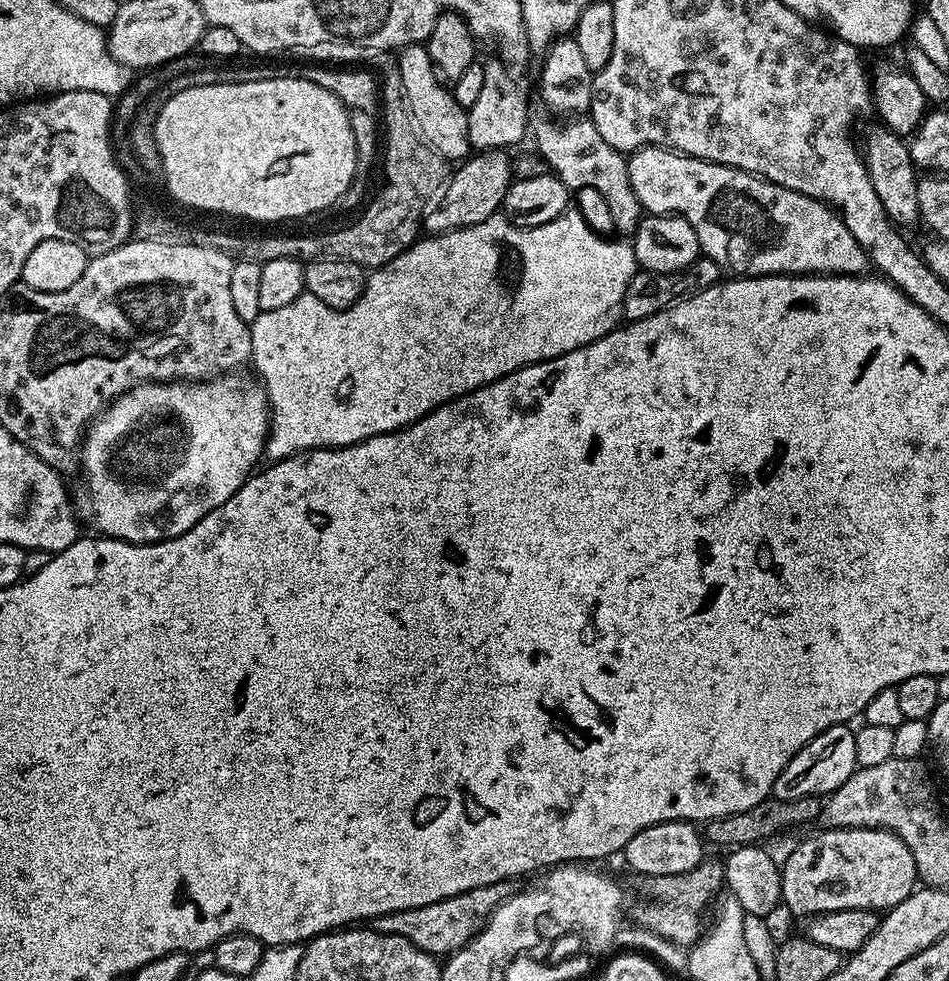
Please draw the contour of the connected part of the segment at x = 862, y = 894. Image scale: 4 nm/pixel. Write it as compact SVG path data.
M824 828L808 836L785 860L780 869L780 894L783 907L796 916L811 917L822 912L847 908L887 910L905 900L918 887L914 854L893 832L884 828Z

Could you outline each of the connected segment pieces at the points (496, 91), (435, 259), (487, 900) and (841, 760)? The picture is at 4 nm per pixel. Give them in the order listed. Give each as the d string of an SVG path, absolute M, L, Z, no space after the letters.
M499 58L487 61L484 64L482 91L478 93L474 106L466 109L468 142L480 152L511 149L511 144L518 143L528 128L528 96L522 89L516 88L516 80L507 70L505 61Z
M579 210L563 212L561 216L554 218L554 222L546 222L546 226L533 228L519 228L502 214L497 214L469 228L455 228L453 232L428 234L417 239L405 252L398 254L398 258L367 273L364 289L354 306L331 308L318 298L301 294L294 298L294 302L289 302L278 310L260 312L250 327L251 363L256 364L256 372L260 375L258 380L264 395L268 397L270 409L270 427L264 442L263 455L269 456L267 459L275 462L285 460L287 456L296 456L300 452L313 452L316 448L345 448L378 434L397 432L399 428L430 414L438 406L457 400L484 384L500 380L506 374L516 372L528 364L553 360L562 354L570 354L570 350L578 350L590 342L600 340L621 323L626 286L630 286L630 278L634 278L636 271L638 265L631 243L617 242L615 239L605 238L599 232L593 232Z
M503 880L490 886L475 888L450 898L442 898L442 902L434 902L430 906L418 906L401 912L391 912L385 916L378 916L374 921L375 931L383 932L386 936L401 936L422 951L429 952L437 958L447 958L460 948L465 948L476 933L484 927L488 917L497 906L509 896L514 888L509 881Z
M848 724L830 726L822 734L815 736L809 744L802 746L794 758L778 774L778 778L772 787L772 796L778 800L790 798L806 798L807 796L827 797L838 790L846 778L856 771L856 759L854 758L855 731Z

